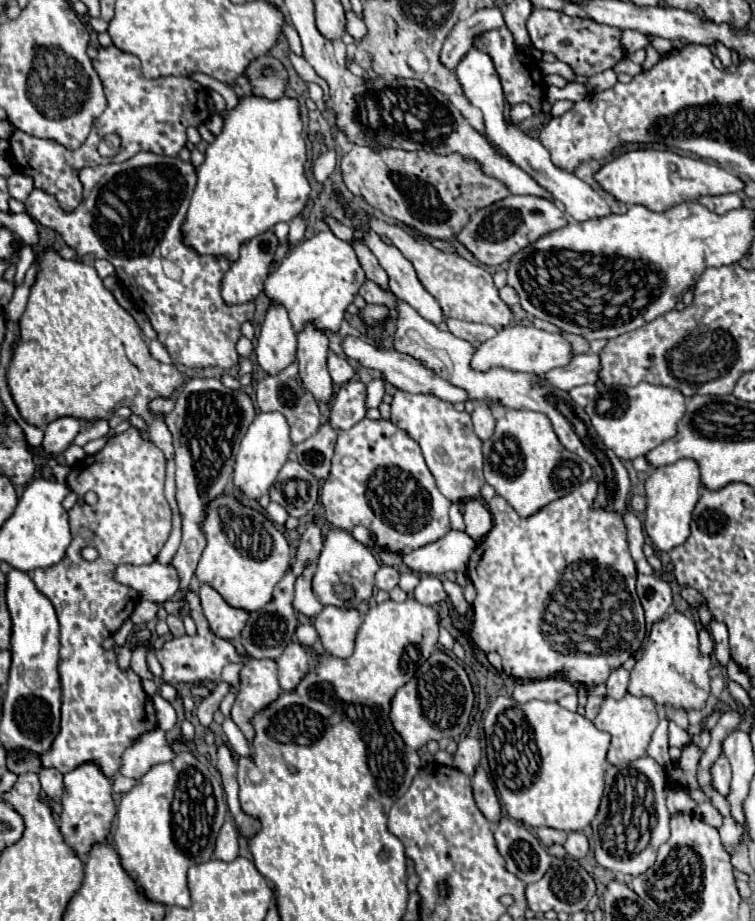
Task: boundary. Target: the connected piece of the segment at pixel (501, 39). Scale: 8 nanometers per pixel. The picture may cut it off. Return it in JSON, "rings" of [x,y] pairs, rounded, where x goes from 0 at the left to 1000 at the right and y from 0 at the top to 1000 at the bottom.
{"rings":[[[665,29],[665,31],[654,31],[654,34],[644,34],[641,38],[633,38],[630,45],[628,45],[628,51],[636,51],[641,58],[646,58],[654,66],[654,73],[662,81],[662,88],[665,88],[665,94],[668,94],[668,105],[675,114],[683,114],[683,112],[699,112],[707,123],[715,123],[718,121],[718,112],[723,107],[723,88],[715,79],[715,73],[713,68],[697,60],[694,55],[689,55],[678,42],[678,36]]]}

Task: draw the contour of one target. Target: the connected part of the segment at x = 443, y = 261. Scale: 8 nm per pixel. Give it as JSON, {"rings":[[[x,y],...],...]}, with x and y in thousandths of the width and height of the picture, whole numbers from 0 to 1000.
{"rings":[[[487,236],[485,242],[490,244],[490,249],[495,253],[514,255],[519,260],[519,264],[532,273],[532,277],[548,288],[559,312],[572,322],[577,322],[577,327],[583,329],[591,346],[612,346],[612,349],[644,351],[644,353],[652,353],[657,357],[668,357],[668,355],[678,353],[678,349],[681,349],[678,333],[670,331],[662,325],[660,314],[657,314],[657,309],[652,305],[652,299],[641,290],[628,288],[628,286],[612,281],[609,277],[588,275],[588,273],[572,268],[570,264],[559,264],[559,262],[548,260],[546,255],[540,255],[527,244],[514,244],[514,242],[509,242],[509,240],[498,238],[498,236]]]}

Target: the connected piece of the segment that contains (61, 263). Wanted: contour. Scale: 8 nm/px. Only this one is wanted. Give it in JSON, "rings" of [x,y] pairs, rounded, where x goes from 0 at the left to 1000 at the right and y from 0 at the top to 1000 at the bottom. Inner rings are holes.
{"rings":[[[69,268],[56,270],[48,277],[48,286],[48,305],[40,314],[34,338],[24,349],[26,364],[8,405],[11,420],[19,431],[19,438],[24,440],[26,451],[37,459],[56,464],[87,451],[103,455],[146,455],[156,442],[167,440],[175,444],[175,448],[196,457],[199,479],[220,494],[223,501],[230,498],[228,472],[217,459],[217,453],[201,453],[196,448],[196,438],[204,431],[223,431],[236,422],[236,418],[244,418],[241,405],[236,403],[233,414],[233,398],[217,396],[199,385],[183,351],[175,346],[172,340],[167,340],[156,331],[151,320],[143,314],[138,314],[135,303],[130,301],[125,290],[117,290],[109,283],[82,281],[79,275]]]}

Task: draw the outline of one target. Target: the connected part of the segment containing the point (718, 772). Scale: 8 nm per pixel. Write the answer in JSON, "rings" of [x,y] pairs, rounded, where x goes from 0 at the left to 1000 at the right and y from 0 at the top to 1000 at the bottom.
{"rings":[[[954,820],[943,833],[940,833],[940,841],[943,841],[943,857],[951,859],[954,863],[964,861],[964,850],[970,846],[967,833],[964,833],[964,824],[959,824],[959,820]]]}

